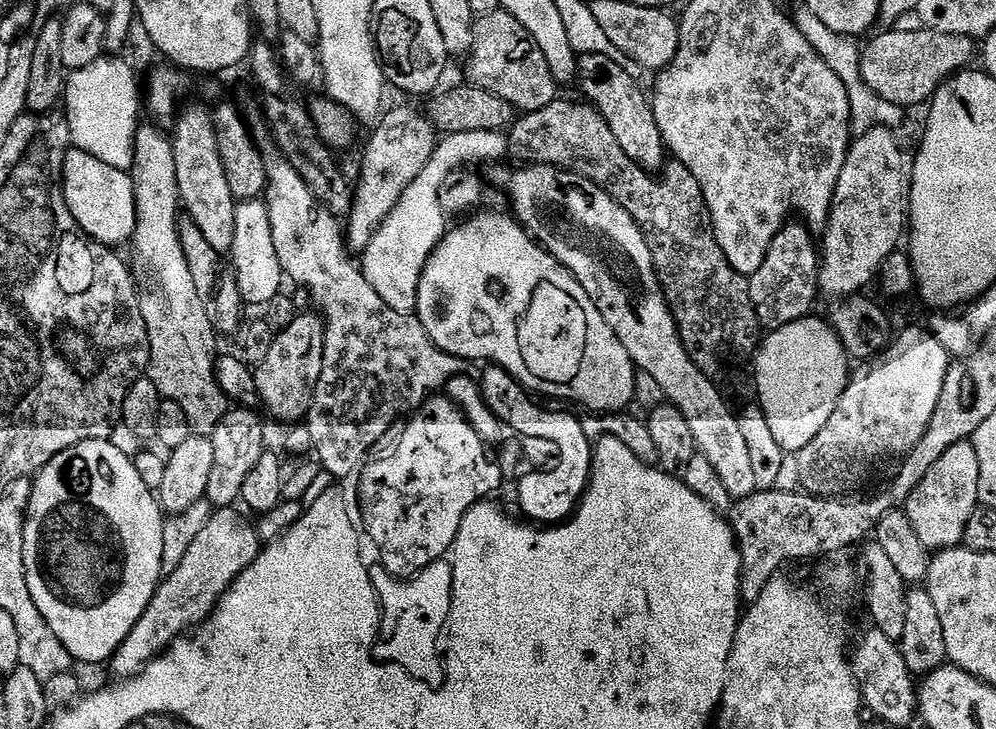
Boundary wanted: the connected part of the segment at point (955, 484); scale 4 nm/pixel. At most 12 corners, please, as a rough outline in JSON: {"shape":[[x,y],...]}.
{"shape":[[971,441],[942,454],[904,511],[923,545],[959,547],[979,502]]}

